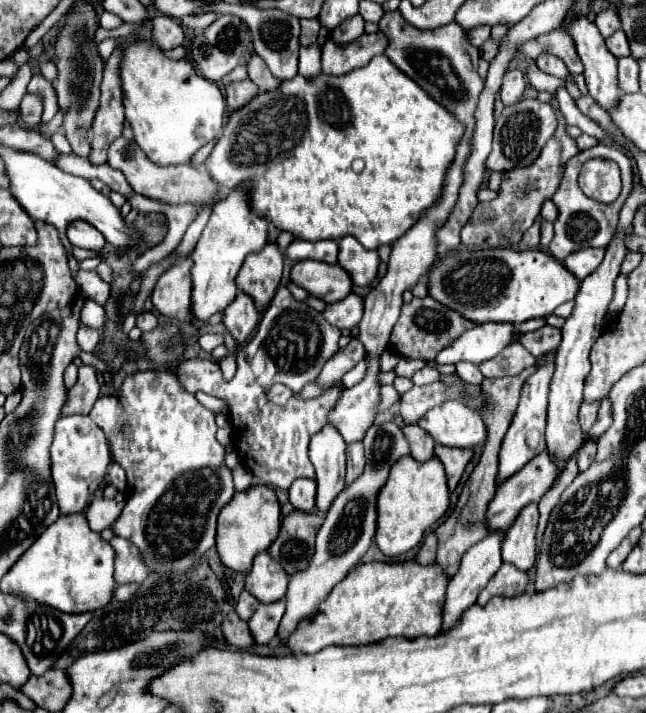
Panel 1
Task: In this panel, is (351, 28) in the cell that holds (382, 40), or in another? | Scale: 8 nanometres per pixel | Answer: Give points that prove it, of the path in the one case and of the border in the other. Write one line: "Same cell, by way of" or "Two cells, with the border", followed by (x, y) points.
Two cells, with the border (330, 38), (339, 46), (344, 46), (345, 44), (352, 43), (352, 41), (356, 41), (356, 39), (365, 34)

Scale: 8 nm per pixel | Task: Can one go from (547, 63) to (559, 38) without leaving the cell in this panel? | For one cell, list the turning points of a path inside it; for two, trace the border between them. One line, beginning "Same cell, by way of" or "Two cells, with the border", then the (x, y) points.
Two cells, with the border (535, 61), (538, 57), (540, 57), (540, 55), (545, 54), (559, 57), (566, 64), (566, 67), (568, 67), (568, 71), (570, 71), (571, 75)

